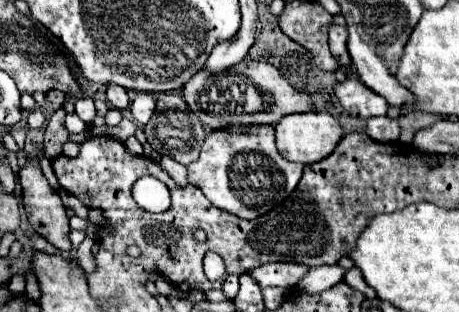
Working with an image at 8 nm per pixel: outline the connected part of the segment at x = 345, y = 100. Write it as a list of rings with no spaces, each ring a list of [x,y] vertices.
[[[346,78],[342,82],[334,84],[334,94],[342,108],[354,116],[354,118],[374,118],[374,116],[384,116],[388,110],[388,102],[366,88],[360,80],[356,78]]]

